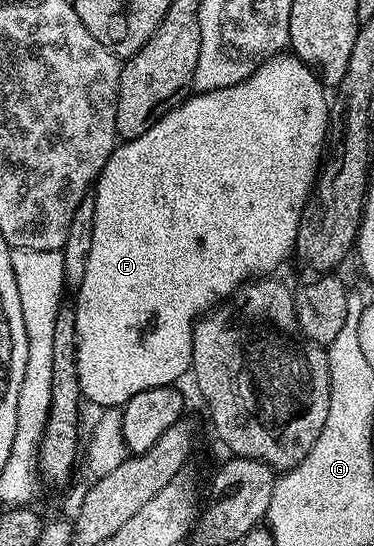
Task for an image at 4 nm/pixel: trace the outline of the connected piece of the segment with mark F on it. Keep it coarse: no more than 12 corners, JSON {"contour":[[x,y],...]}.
{"contour":[[291,52],[95,180],[79,392],[191,370],[295,249],[329,94]]}

